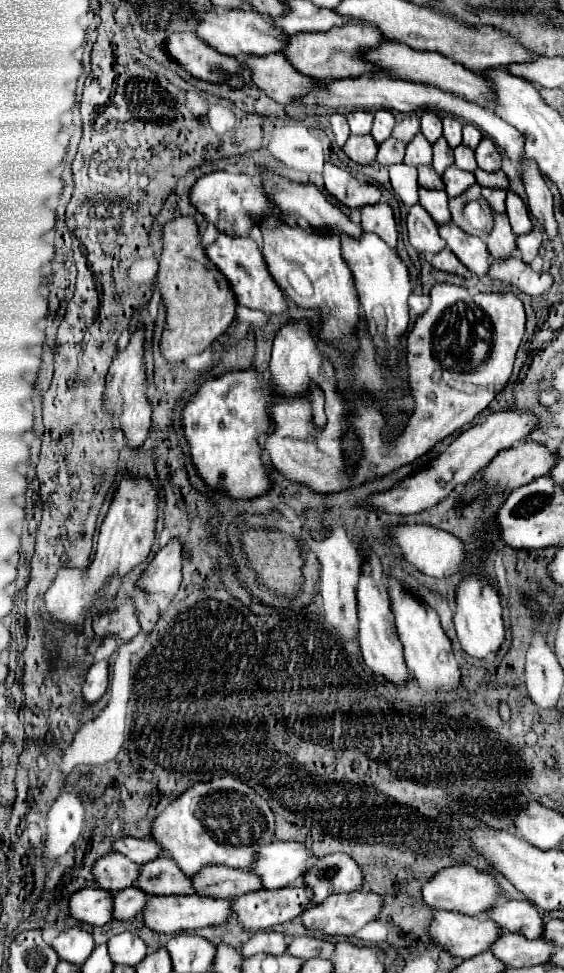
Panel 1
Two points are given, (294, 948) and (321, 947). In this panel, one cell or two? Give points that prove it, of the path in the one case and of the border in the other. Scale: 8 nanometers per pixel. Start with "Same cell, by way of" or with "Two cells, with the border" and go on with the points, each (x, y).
Same cell, by way of (307, 948)

